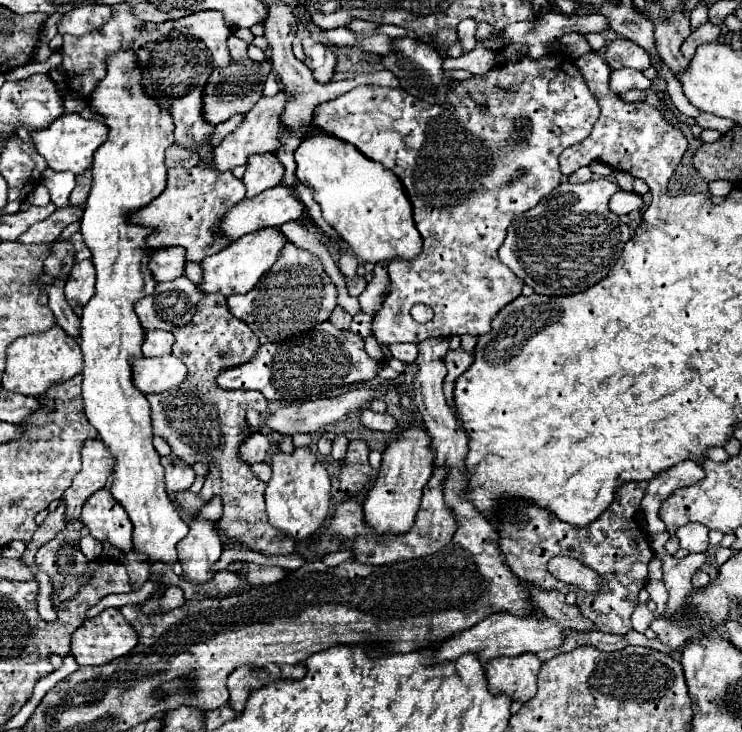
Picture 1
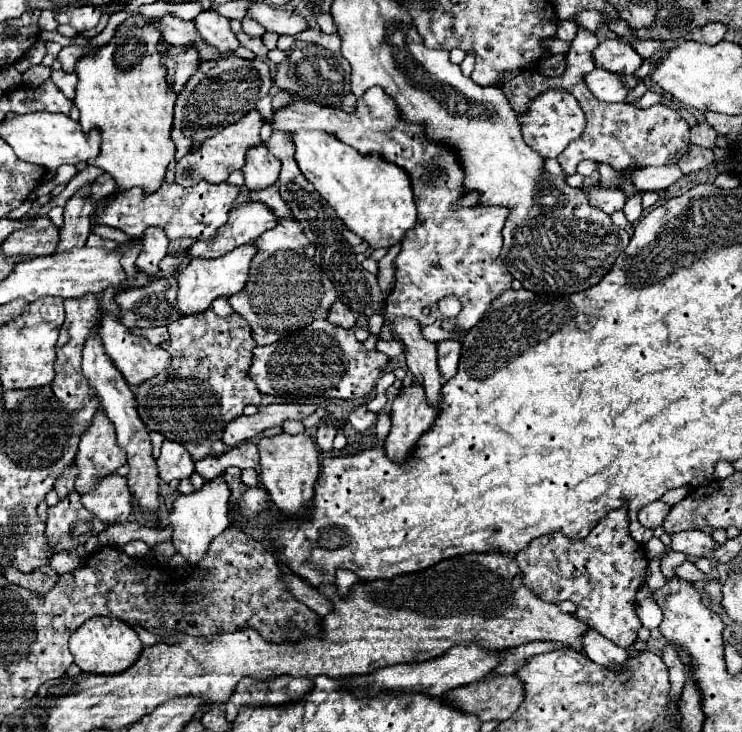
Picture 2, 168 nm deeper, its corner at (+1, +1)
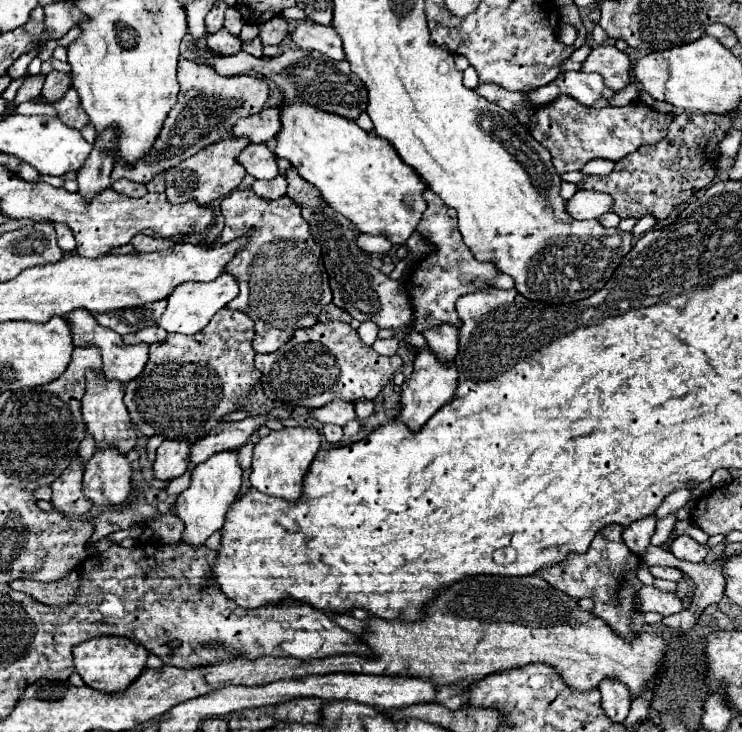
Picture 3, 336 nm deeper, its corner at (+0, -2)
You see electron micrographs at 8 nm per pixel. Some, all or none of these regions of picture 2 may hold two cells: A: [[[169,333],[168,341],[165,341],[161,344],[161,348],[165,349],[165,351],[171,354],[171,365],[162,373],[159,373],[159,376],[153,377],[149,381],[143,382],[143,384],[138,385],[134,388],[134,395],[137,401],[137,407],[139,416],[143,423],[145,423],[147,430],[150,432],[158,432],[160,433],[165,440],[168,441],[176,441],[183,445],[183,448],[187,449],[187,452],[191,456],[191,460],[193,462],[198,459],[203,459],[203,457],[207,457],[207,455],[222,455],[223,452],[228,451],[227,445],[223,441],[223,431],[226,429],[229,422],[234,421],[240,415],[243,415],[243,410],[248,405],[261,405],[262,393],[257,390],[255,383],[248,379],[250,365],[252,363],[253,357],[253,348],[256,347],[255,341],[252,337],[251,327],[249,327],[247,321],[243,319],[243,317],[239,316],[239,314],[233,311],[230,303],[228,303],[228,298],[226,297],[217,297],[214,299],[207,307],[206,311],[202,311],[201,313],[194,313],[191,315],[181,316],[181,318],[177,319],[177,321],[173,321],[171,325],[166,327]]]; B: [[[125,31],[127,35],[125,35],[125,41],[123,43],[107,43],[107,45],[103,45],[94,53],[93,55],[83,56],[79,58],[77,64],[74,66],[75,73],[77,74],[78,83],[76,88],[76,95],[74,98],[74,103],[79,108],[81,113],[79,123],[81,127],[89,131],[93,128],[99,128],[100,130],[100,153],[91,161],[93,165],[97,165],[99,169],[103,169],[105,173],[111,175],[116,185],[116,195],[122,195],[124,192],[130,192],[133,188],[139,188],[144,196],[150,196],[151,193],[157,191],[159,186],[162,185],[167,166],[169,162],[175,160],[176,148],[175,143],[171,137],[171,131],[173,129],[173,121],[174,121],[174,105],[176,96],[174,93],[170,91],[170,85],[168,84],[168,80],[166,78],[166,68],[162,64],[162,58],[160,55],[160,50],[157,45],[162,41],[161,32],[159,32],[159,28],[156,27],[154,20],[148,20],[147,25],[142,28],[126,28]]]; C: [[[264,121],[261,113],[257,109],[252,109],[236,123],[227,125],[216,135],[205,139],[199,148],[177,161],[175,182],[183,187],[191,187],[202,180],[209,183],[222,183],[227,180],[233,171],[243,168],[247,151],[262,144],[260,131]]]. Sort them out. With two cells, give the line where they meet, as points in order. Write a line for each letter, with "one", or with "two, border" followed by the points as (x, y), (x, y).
A: one
B: one
C: one

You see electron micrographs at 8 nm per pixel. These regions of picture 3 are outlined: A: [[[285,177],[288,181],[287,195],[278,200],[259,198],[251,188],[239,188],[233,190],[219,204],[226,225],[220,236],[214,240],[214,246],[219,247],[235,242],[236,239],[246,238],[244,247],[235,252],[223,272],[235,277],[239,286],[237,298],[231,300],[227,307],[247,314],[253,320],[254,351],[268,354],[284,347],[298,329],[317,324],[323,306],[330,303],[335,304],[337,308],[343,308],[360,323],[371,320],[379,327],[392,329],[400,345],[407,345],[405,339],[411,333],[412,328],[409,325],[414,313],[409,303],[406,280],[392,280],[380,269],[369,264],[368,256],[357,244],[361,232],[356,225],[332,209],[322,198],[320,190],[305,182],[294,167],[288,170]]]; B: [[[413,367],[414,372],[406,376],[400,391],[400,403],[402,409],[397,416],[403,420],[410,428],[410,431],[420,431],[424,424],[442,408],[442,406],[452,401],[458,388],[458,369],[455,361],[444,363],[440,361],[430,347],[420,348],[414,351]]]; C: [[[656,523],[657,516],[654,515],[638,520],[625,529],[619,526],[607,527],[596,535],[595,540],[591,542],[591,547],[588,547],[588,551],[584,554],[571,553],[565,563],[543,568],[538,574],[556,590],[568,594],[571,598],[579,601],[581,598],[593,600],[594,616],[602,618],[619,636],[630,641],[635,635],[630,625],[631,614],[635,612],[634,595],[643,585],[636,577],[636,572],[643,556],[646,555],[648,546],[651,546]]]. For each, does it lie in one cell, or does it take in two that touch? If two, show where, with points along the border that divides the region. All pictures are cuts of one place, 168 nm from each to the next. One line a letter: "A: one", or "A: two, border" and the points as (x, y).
A: two, border (286, 195), (299, 206), (301, 215), (309, 225), (311, 236), (320, 246), (332, 302)
B: one
C: two, border (623, 529), (621, 531), (623, 543), (641, 559)

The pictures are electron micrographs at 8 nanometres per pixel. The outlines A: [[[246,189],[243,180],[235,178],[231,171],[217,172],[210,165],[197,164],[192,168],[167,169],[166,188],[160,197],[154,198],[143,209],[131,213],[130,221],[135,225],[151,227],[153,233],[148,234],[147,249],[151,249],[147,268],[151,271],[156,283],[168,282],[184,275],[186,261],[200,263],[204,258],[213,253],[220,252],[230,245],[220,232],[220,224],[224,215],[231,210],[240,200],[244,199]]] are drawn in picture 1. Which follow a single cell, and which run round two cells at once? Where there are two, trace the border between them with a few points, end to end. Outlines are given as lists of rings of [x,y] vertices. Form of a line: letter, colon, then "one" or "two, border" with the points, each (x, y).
A: two, border (151, 249), (173, 244), (180, 245), (184, 249), (187, 260)

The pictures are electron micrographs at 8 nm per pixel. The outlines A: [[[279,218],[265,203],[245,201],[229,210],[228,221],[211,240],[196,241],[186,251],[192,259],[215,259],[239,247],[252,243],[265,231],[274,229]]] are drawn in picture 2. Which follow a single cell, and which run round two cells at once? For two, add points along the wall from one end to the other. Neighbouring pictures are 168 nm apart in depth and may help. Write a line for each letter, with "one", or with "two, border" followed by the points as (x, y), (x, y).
A: one

